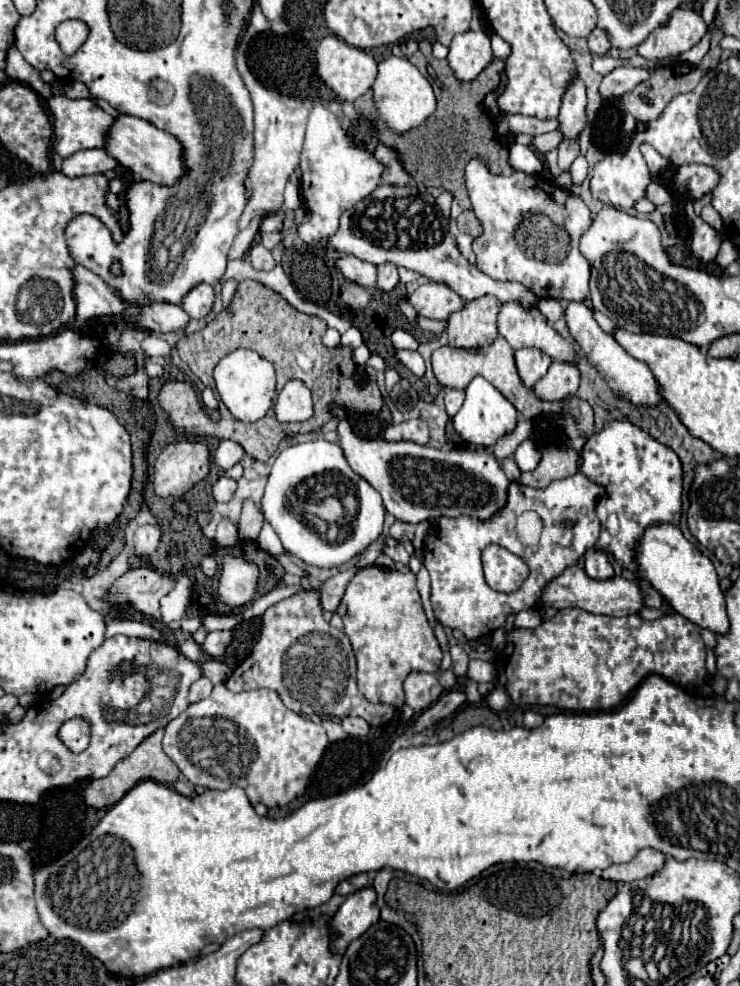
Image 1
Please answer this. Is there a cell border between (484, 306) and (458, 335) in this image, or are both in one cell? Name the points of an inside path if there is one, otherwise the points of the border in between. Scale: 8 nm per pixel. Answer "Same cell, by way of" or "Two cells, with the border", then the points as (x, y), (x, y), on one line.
Same cell, by way of (473, 319)

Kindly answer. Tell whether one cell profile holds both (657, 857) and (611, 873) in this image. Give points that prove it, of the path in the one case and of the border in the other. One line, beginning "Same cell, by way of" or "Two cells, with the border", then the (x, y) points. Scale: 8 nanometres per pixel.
Same cell, by way of (634, 872)

